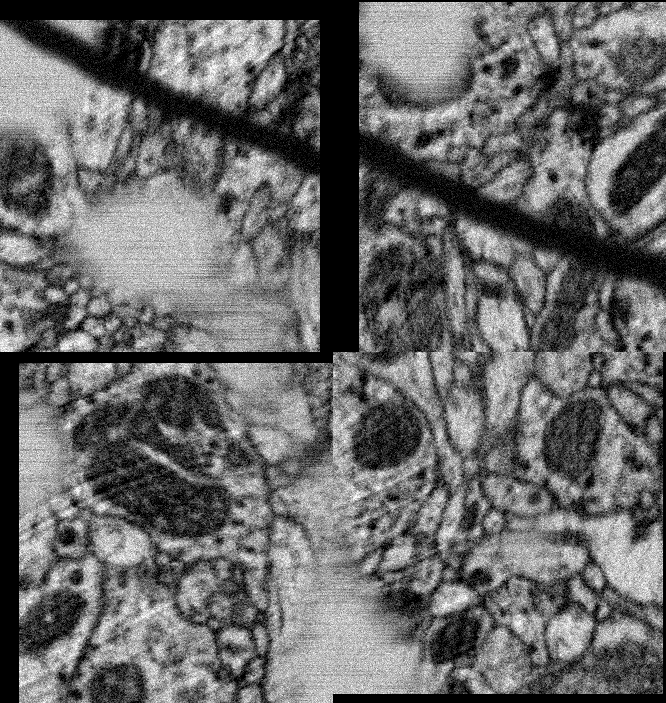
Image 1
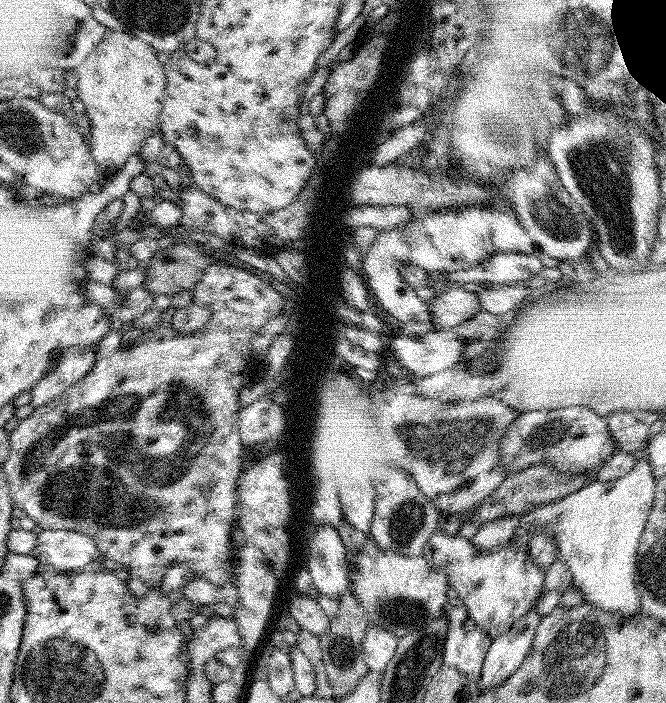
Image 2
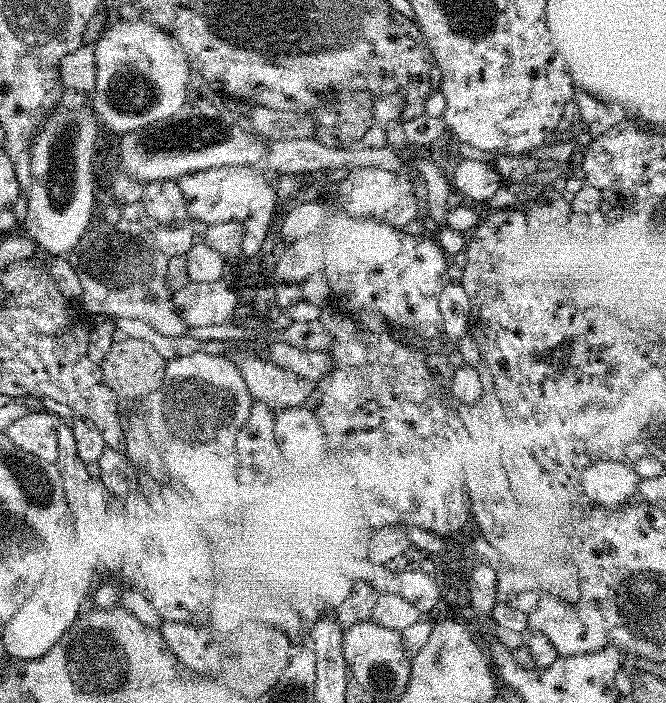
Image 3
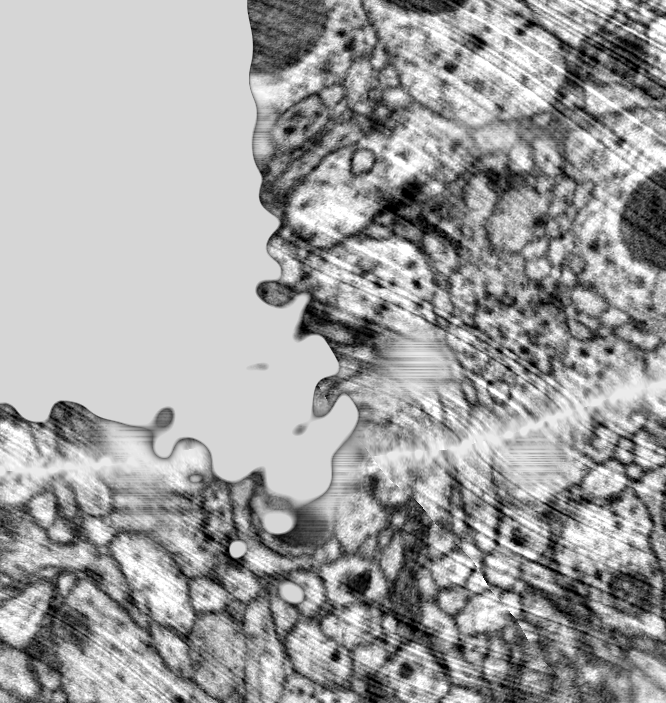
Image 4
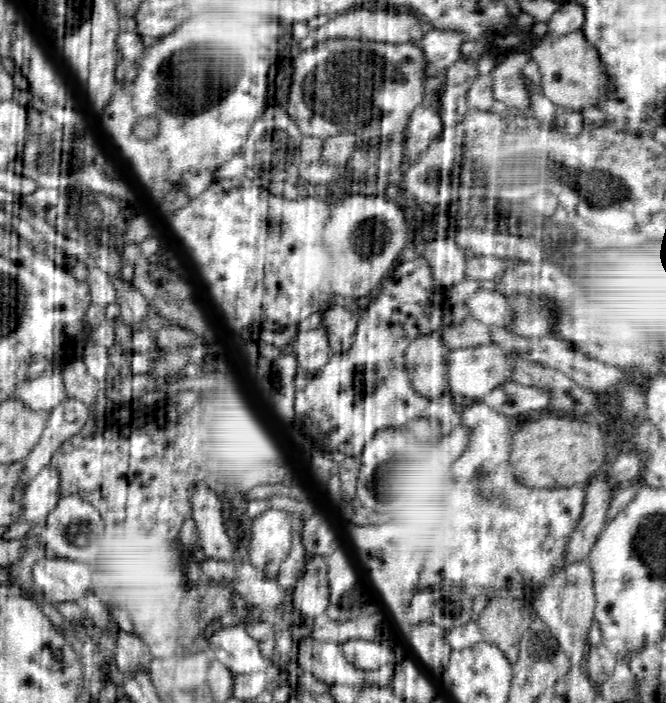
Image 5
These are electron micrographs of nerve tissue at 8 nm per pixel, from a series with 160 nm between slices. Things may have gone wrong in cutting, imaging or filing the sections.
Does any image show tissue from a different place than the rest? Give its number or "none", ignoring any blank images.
none

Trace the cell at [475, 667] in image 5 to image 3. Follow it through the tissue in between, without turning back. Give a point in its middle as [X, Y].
[170, 568]

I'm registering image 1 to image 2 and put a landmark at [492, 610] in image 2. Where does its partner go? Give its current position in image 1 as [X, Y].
[551, 609]

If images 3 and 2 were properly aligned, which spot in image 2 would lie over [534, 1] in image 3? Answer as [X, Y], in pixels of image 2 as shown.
[190, 78]

